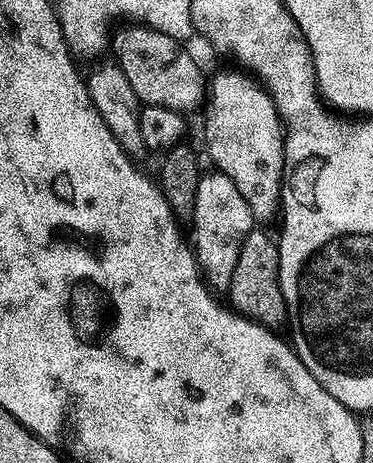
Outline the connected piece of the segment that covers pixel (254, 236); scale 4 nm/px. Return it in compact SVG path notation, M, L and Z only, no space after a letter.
M252 228L251 234L241 243L241 255L237 255L237 267L229 290L229 305L234 312L259 325L279 327L275 325L282 326L287 319L287 301L279 286L279 246L274 236L259 229L262 228Z

